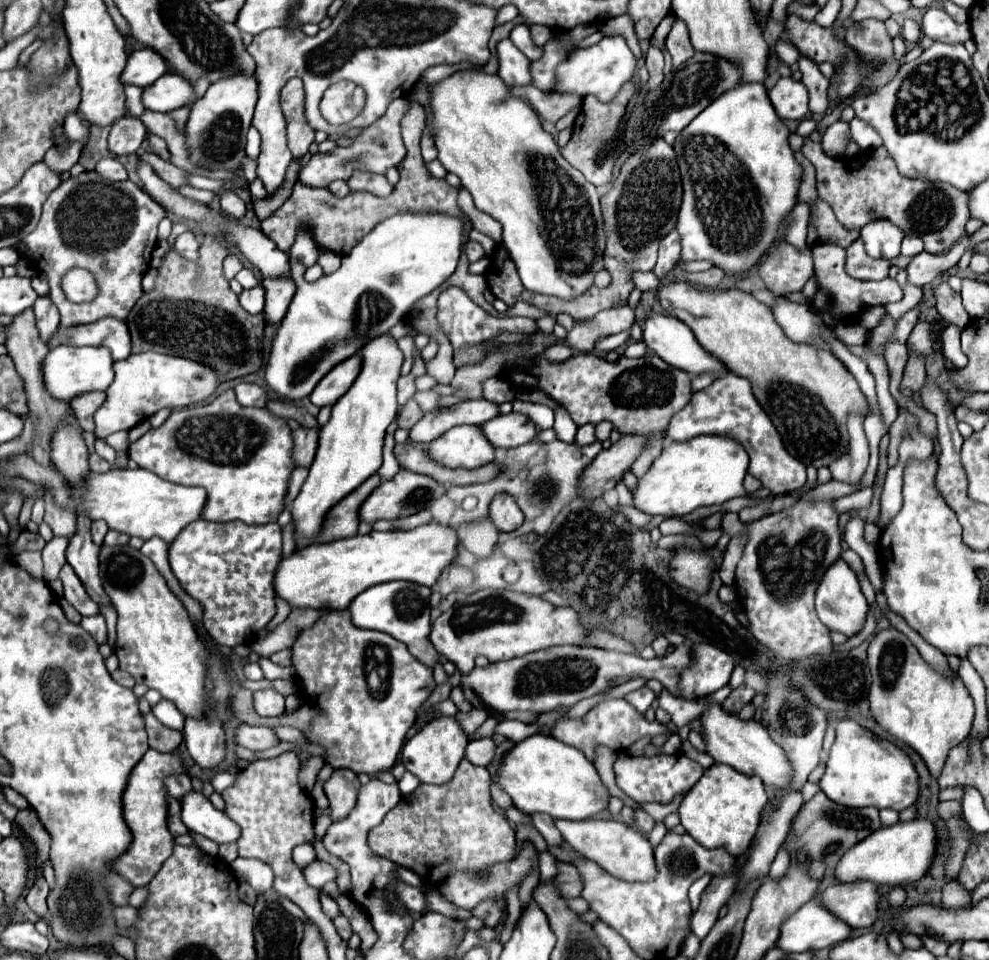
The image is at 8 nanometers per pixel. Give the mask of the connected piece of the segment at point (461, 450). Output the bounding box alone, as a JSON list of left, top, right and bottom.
[428,425,496,469]

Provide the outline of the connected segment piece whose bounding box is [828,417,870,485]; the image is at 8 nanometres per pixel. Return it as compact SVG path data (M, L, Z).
M850 417L848 433L850 433L850 453L830 463L828 469L836 481L842 481L848 485L860 485L862 475L868 467L868 453L870 453L860 417Z

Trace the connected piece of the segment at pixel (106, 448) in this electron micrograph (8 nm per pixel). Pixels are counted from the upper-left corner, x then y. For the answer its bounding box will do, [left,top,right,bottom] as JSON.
[96,439,116,467]

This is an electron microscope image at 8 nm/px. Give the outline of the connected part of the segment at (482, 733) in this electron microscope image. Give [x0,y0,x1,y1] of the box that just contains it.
[470,717,498,739]

